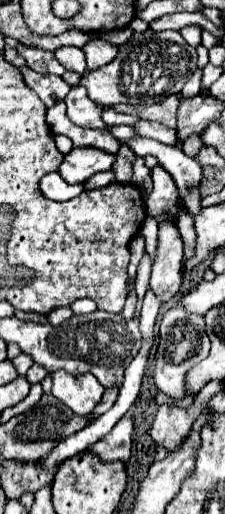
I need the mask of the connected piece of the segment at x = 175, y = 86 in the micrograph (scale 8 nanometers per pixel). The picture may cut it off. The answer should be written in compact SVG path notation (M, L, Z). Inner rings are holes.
M146 30L142 34L134 34L126 44L118 48L118 56L96 70L88 70L80 86L88 90L88 96L100 104L102 108L110 108L114 104L146 104L160 102L166 96L180 94L184 82L196 72L196 48L188 46L188 42L176 30L152 32Z

